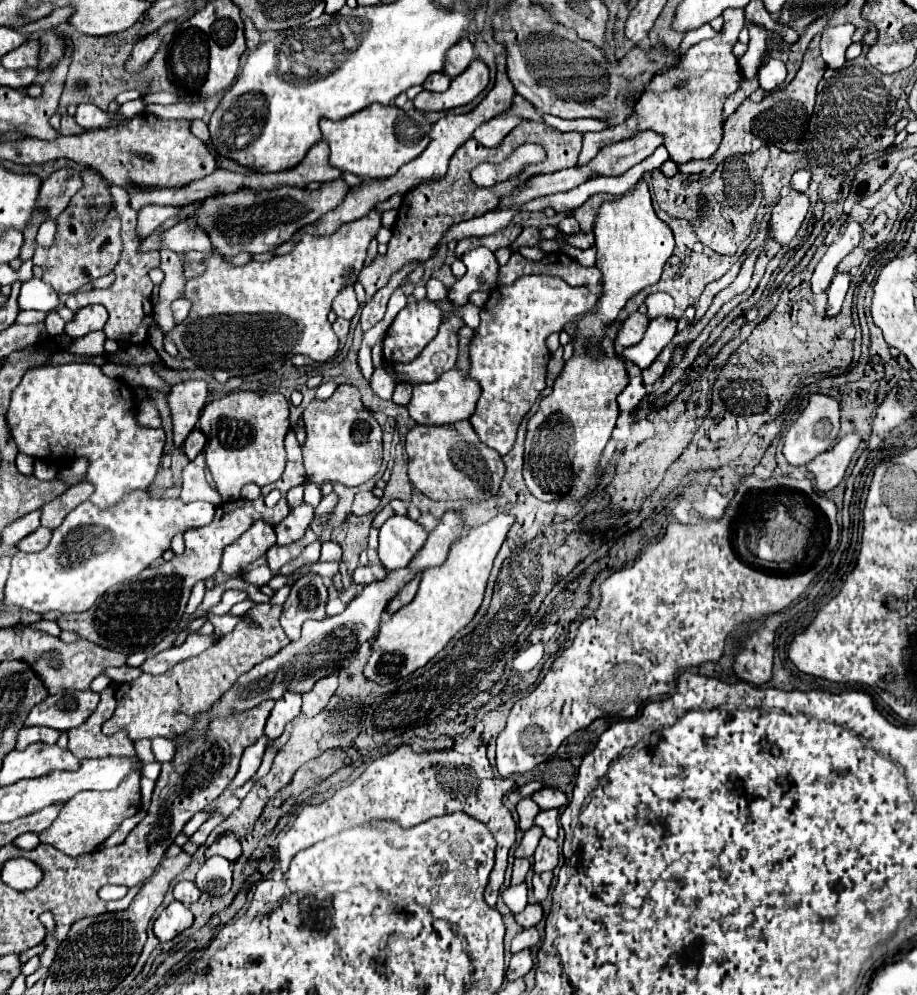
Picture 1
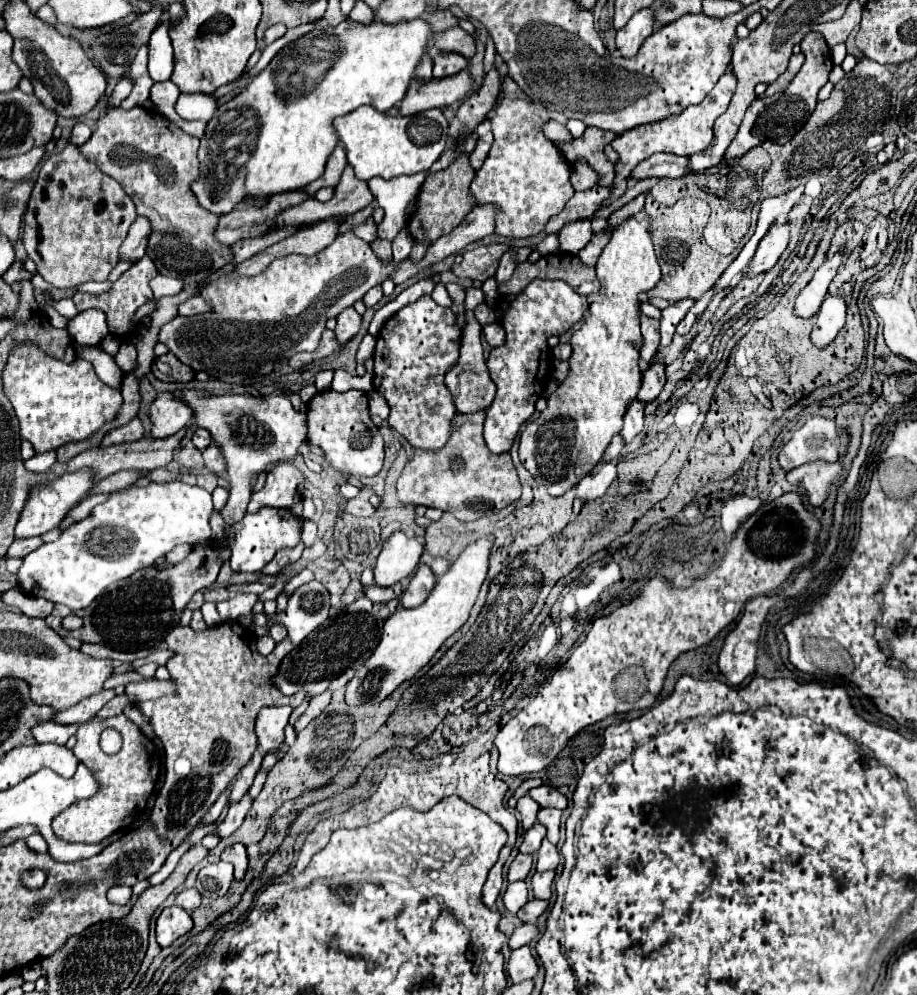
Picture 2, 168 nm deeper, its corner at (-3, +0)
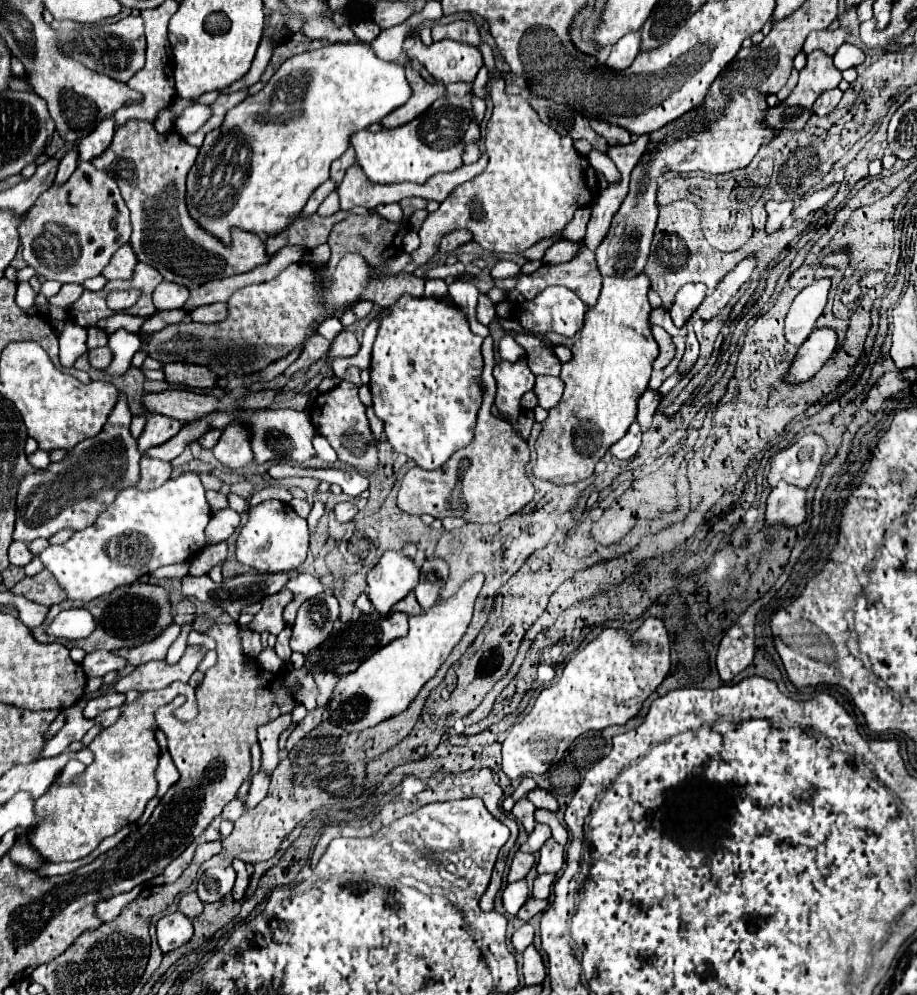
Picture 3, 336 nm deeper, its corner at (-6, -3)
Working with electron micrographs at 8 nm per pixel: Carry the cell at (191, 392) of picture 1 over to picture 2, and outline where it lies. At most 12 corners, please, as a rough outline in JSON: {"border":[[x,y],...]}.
{"border":[[171,392],[149,408],[151,436],[167,438],[187,426],[191,408]]}

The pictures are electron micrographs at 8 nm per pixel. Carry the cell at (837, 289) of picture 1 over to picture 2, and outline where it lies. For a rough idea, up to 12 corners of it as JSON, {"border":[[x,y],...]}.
{"border":[[829,296],[821,304],[811,342],[827,348],[845,326],[845,300]]}

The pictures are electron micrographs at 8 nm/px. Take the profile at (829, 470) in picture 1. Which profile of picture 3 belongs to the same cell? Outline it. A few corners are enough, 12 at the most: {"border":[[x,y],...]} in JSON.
{"border":[[776,485],[766,523],[800,525],[808,515],[806,489]]}

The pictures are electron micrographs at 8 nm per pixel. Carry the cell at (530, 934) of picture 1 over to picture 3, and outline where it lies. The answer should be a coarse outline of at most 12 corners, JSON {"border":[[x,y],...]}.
{"border":[[524,925],[512,935],[512,947],[516,953],[532,943],[534,929]]}

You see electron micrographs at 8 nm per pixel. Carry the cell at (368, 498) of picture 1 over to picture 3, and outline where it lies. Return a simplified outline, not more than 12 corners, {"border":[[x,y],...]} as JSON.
{"border":[[350,501],[334,505],[338,521],[356,517],[358,507]]}

